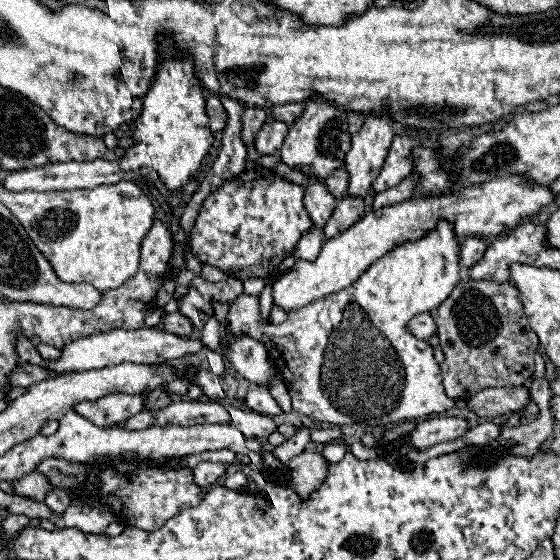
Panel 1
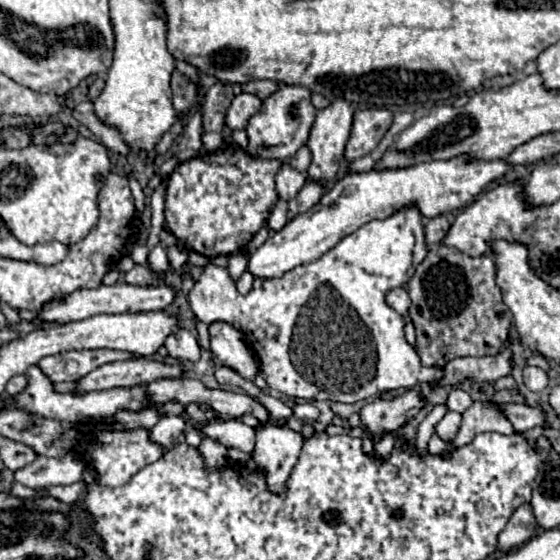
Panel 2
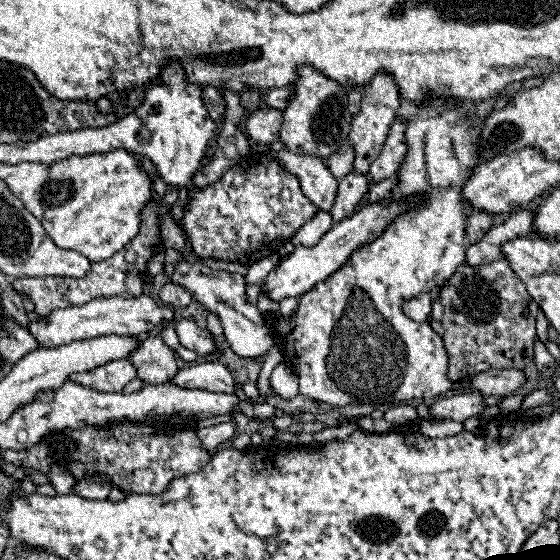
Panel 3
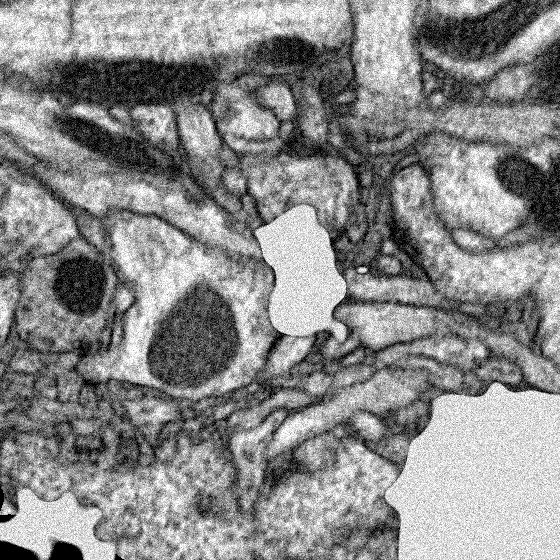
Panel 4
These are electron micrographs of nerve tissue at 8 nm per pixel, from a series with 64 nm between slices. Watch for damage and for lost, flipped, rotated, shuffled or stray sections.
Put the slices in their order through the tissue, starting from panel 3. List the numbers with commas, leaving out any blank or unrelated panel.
3, 1, 2, 4

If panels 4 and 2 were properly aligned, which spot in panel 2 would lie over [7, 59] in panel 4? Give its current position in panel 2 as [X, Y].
[516, 62]

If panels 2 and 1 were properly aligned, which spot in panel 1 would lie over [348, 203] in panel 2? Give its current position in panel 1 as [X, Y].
[380, 230]

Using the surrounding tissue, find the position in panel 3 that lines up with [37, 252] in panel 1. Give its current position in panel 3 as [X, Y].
[31, 223]

